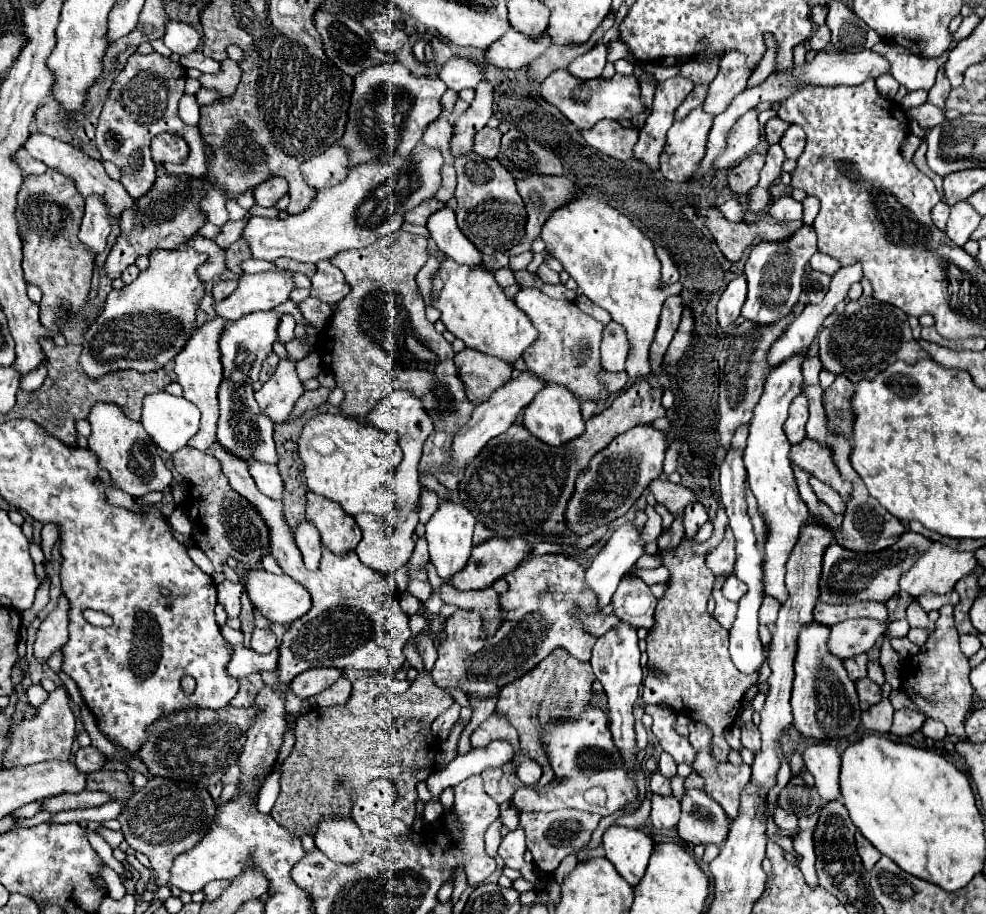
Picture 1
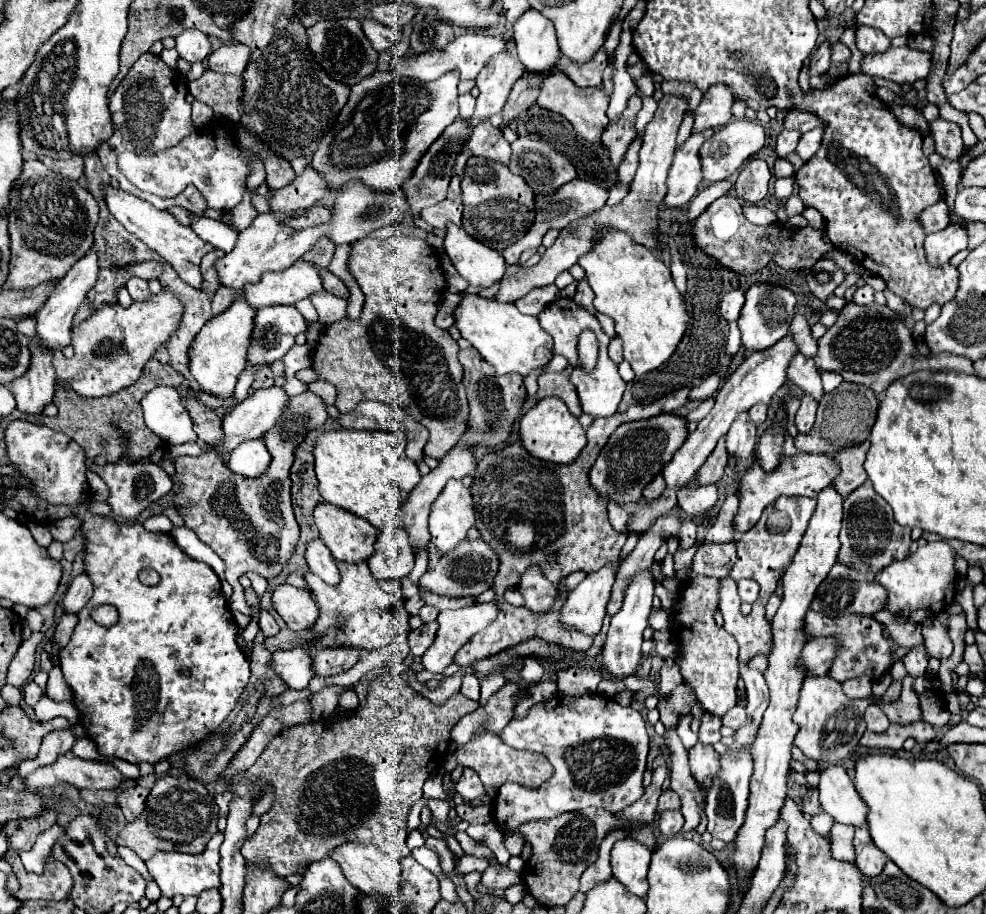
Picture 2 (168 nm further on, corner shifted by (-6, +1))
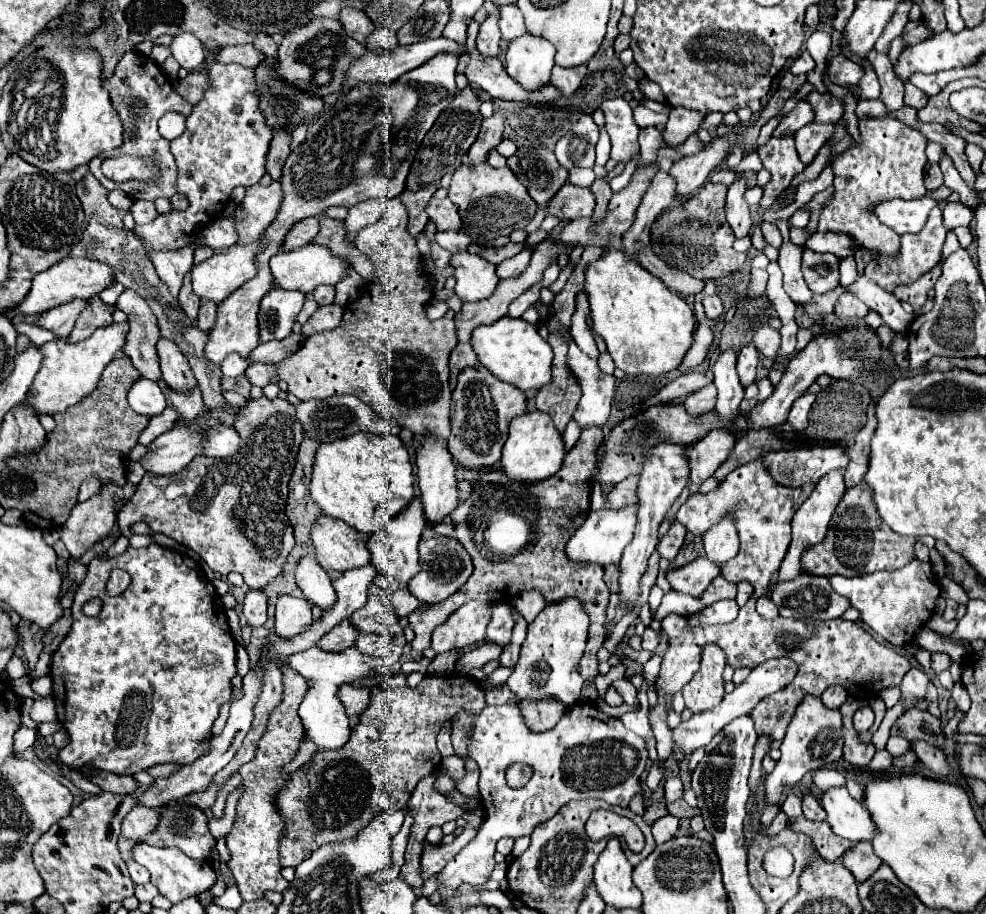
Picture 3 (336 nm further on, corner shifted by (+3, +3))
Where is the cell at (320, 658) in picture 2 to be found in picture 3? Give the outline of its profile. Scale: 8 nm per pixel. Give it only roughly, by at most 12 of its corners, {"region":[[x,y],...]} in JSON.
{"region":[[349,620],[339,622],[317,642],[321,650],[351,648],[359,630]]}

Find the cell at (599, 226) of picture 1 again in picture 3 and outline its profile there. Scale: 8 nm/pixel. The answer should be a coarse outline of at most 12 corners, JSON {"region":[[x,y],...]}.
{"region":[[619,250],[587,268],[595,332],[629,376],[675,370],[689,304]]}

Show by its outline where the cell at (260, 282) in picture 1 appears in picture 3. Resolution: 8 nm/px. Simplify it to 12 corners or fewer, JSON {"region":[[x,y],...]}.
{"region":[[321,244],[271,258],[275,286],[311,294],[335,286],[349,262]]}

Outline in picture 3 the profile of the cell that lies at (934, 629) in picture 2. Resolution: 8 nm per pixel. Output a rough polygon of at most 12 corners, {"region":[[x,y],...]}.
{"region":[[933,654],[931,670],[941,674],[949,670],[951,658],[947,654]]}

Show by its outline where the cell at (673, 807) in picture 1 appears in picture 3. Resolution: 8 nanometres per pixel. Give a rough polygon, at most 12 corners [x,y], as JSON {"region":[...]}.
{"region":[[663,816],[653,822],[655,844],[675,838],[679,818]]}

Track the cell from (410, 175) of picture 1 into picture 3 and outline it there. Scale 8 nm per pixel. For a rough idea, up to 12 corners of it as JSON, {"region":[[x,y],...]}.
{"region":[[259,240],[193,266],[193,292],[221,304],[257,274]]}

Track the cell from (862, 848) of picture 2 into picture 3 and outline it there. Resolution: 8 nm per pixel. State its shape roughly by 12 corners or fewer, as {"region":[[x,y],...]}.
{"region":[[859,842],[843,864],[861,884],[881,866],[871,842]]}

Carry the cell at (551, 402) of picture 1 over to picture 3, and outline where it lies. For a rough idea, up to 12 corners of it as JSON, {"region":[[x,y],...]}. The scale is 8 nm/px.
{"region":[[535,410],[511,420],[501,470],[535,484],[559,472],[563,436]]}

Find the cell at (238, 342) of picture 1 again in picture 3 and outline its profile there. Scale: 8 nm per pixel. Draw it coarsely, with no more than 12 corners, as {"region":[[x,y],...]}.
{"region":[[277,286],[259,308],[261,342],[287,338],[307,296]]}

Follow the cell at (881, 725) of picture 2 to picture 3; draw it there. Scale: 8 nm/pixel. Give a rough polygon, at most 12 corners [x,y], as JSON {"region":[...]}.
{"region":[[861,706],[853,716],[853,728],[865,732],[873,724],[873,710]]}

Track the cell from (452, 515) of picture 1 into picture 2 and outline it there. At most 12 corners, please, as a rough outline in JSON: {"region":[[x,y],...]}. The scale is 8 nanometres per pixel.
{"region":[[450,480],[432,504],[430,534],[452,552],[474,524],[470,490]]}

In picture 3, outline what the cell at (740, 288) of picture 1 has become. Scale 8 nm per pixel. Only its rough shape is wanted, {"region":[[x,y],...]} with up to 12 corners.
{"region":[[705,296],[701,300],[705,316],[711,320],[721,318],[725,308],[721,298]]}

